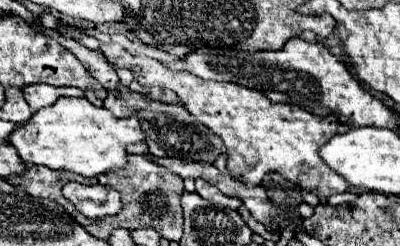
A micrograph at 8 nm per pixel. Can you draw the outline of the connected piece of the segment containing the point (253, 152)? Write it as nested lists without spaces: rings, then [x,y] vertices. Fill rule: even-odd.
[[[117,43],[101,45],[101,51],[109,59],[109,63],[117,67],[139,67],[141,75],[137,81],[143,87],[157,85],[175,91],[187,111],[225,141],[227,167],[233,177],[243,181],[245,185],[253,187],[261,183],[267,171],[277,171],[295,185],[315,193],[321,199],[327,199],[335,193],[345,193],[349,189],[349,183],[339,173],[333,173],[327,165],[323,165],[321,157],[317,155],[317,149],[339,131],[341,123],[335,115],[315,117],[297,105],[271,103],[261,91],[237,83],[205,81],[185,71],[169,71],[159,61],[145,55],[131,55]]]

